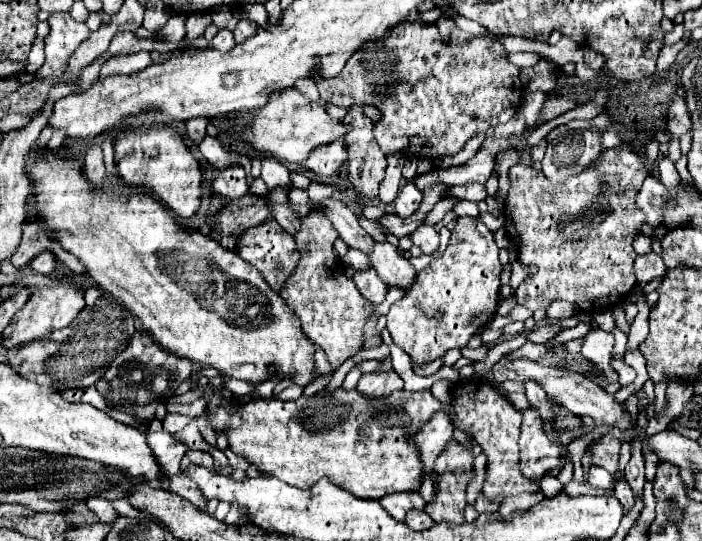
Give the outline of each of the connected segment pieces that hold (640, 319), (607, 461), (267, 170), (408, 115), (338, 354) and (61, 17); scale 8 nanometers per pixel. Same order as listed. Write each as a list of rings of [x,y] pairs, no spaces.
[[[641,295],[641,299],[639,299],[637,307],[639,307],[639,313],[637,313],[637,317],[635,317],[635,321],[631,323],[631,329],[629,329],[627,347],[625,347],[627,351],[629,351],[629,349],[637,349],[637,347],[643,343],[643,339],[647,337],[647,333],[649,333],[649,323],[647,323],[649,305],[645,305],[643,295]]]
[[[601,437],[597,441],[591,441],[587,449],[591,451],[591,465],[607,469],[615,479],[625,479],[617,473],[617,461],[619,461],[619,447],[621,443],[611,437]]]
[[[263,155],[261,157],[261,165],[263,165],[261,177],[263,177],[263,181],[267,183],[269,189],[291,185],[291,181],[289,181],[289,169],[279,159],[275,159],[273,155]]]
[[[413,19],[393,27],[381,43],[367,43],[367,47],[361,47],[347,61],[347,67],[339,75],[333,79],[321,79],[317,89],[323,103],[333,103],[337,107],[349,109],[351,105],[363,103],[377,105],[383,111],[383,121],[375,125],[375,139],[385,155],[401,151],[417,157],[437,159],[445,155],[457,155],[475,135],[491,133],[497,125],[513,119],[521,97],[511,97],[511,89],[523,89],[519,71],[519,67],[507,61],[507,51],[495,39],[495,35],[477,37],[455,29],[451,33],[451,43],[445,45],[435,25]]]
[[[311,211],[309,215],[301,217],[301,227],[293,237],[299,249],[299,263],[291,273],[291,277],[285,281],[285,285],[281,287],[279,295],[297,313],[305,335],[325,351],[335,371],[343,361],[347,361],[361,349],[363,339],[361,329],[363,323],[367,321],[367,315],[378,309],[380,313],[377,315],[387,315],[391,305],[404,297],[406,292],[398,287],[390,288],[388,296],[380,306],[374,306],[367,299],[363,299],[353,279],[345,275],[345,267],[343,263],[339,263],[339,257],[333,251],[333,241],[339,235],[331,227],[331,223],[327,223],[327,217],[319,211]]]
[[[51,13],[47,19],[51,31],[45,37],[45,65],[37,75],[45,79],[61,77],[75,47],[87,39],[89,29],[85,23],[77,23],[69,13]]]

